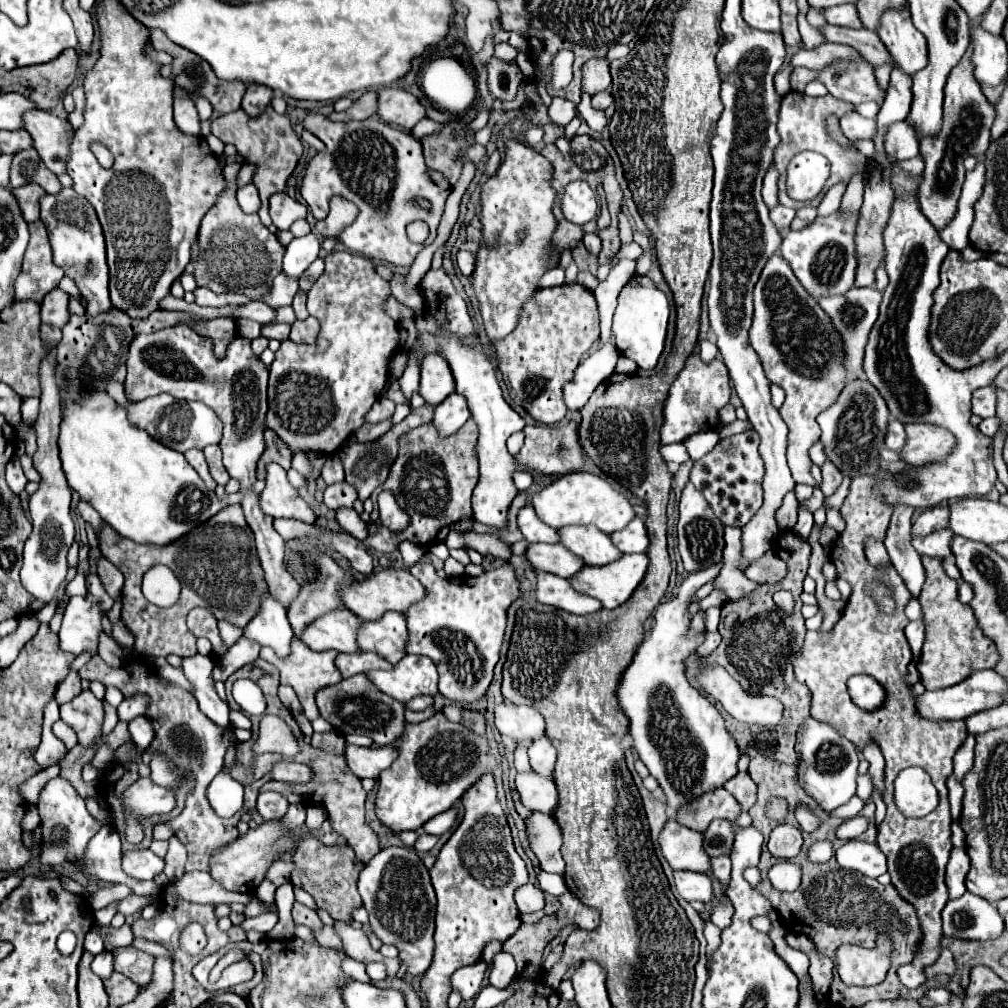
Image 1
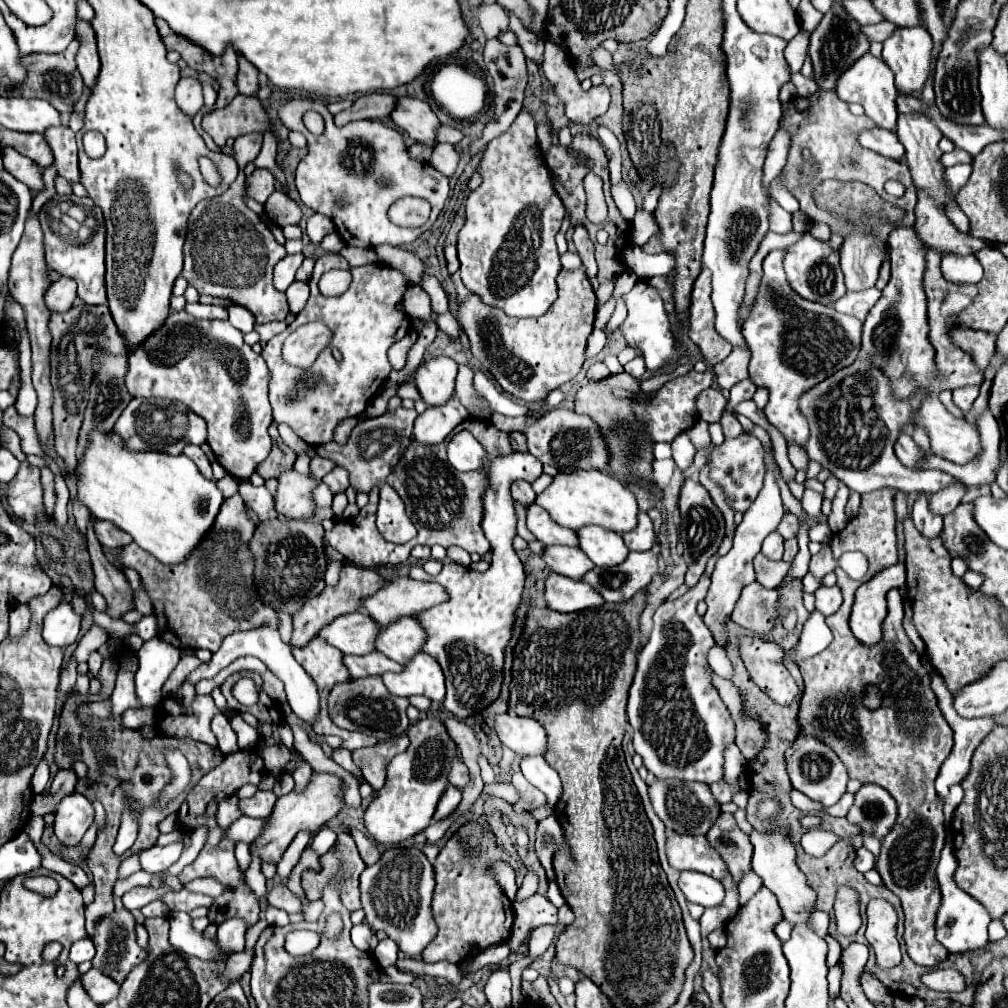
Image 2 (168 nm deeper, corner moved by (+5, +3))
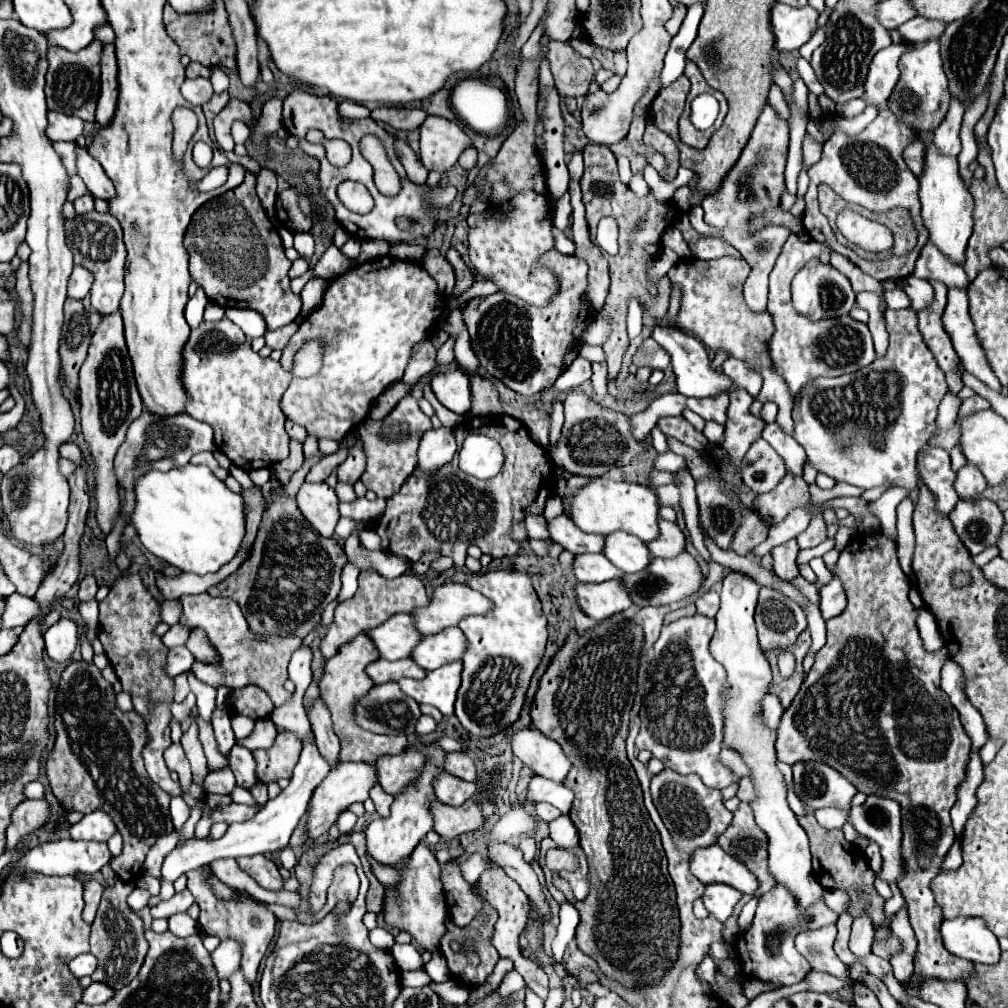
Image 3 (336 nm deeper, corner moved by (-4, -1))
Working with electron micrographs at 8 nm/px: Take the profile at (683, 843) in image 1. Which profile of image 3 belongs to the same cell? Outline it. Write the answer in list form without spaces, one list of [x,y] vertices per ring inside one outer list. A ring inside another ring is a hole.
[[[718,844],[694,850],[694,854],[690,856],[690,872],[702,884],[722,882],[744,894],[754,894],[754,890],[758,888],[754,874],[742,862],[726,854]]]

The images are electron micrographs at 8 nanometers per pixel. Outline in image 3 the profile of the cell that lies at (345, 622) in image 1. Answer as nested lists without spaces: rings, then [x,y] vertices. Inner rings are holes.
[[[394,614],[384,624],[370,628],[366,636],[372,640],[380,658],[384,660],[400,660],[408,658],[412,648],[418,644],[418,630],[410,622],[408,614]]]

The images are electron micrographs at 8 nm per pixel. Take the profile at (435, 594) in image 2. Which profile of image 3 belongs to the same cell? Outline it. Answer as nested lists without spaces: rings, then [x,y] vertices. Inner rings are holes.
[[[448,582],[434,588],[430,596],[430,604],[422,608],[414,608],[410,612],[416,630],[426,636],[448,626],[456,626],[464,616],[470,614],[486,614],[492,602],[488,602],[476,590],[470,590],[466,584]]]

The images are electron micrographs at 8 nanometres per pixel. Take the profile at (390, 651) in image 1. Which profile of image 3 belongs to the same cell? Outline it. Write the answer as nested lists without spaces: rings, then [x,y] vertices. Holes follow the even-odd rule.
[[[446,628],[438,634],[422,636],[410,658],[424,670],[436,670],[450,660],[460,660],[462,650],[466,650],[466,638],[462,630]]]

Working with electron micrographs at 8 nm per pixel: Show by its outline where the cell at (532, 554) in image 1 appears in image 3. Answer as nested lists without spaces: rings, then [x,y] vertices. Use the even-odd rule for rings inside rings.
[[[580,554],[574,558],[574,574],[578,582],[606,582],[620,578],[622,570],[618,570],[604,554]]]

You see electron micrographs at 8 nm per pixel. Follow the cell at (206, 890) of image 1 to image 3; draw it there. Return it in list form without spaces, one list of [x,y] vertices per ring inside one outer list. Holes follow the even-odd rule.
[[[134,888],[134,890],[132,890],[132,894],[128,896],[128,906],[130,906],[134,912],[138,912],[138,910],[142,910],[142,908],[146,908],[146,906],[148,906],[150,896],[152,896],[152,894],[150,894],[148,890]]]

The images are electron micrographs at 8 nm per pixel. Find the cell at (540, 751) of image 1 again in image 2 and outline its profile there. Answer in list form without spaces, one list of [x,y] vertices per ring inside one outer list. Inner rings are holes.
[[[529,756],[521,760],[521,772],[523,776],[535,786],[539,788],[545,796],[551,808],[555,808],[557,800],[561,798],[561,780],[559,774],[545,762],[543,756]]]

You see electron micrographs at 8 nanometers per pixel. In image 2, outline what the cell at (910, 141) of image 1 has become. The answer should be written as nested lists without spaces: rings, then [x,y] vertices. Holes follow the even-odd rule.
[[[865,54],[861,56],[847,72],[841,74],[841,78],[837,80],[837,96],[845,102],[857,102],[865,108],[865,114],[877,122],[877,126],[887,128],[887,130],[895,130],[897,124],[897,88],[893,84],[893,72],[889,70],[889,66],[881,60],[875,58],[873,54]]]

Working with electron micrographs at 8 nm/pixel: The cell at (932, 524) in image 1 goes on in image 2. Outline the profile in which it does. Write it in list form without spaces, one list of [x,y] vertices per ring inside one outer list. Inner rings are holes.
[[[955,480],[953,486],[947,486],[945,490],[939,490],[937,494],[931,494],[931,510],[939,516],[951,514],[959,506],[965,492],[967,492],[965,484],[961,480]]]

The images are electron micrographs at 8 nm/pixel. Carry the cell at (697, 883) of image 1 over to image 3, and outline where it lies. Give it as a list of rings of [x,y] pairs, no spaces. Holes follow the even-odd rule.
[[[706,884],[704,896],[702,896],[706,910],[712,916],[716,916],[720,922],[726,922],[730,918],[732,910],[740,898],[742,898],[742,894],[726,884]]]

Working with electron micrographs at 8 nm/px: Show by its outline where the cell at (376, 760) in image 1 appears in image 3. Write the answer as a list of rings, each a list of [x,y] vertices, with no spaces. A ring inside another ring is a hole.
[[[406,748],[394,756],[382,756],[374,762],[376,776],[386,794],[398,794],[410,782],[414,782],[418,770],[422,770],[424,754],[416,748]]]

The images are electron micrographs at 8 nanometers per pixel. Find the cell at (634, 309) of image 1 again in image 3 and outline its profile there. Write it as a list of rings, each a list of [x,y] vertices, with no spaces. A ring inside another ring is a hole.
[[[662,320],[660,324],[654,326],[652,330],[652,338],[666,350],[666,354],[670,356],[670,364],[672,370],[678,378],[678,392],[684,396],[694,396],[694,398],[706,398],[706,396],[716,396],[720,392],[730,392],[732,390],[732,382],[730,378],[726,380],[726,376],[722,372],[714,372],[710,368],[710,360],[706,354],[706,348],[700,340],[696,340],[694,336],[684,334],[682,330],[676,330],[672,324],[668,324],[666,320]]]

